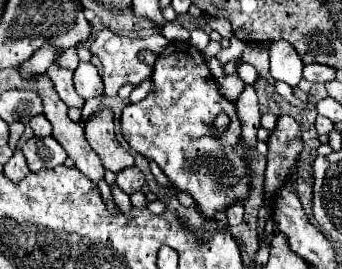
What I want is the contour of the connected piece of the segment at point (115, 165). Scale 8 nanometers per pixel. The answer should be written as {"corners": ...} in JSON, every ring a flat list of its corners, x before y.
{"corners":[[108,109,100,111,92,121,88,121,84,131,86,131,86,139,90,147,102,159,104,169,118,173,134,165,134,157,116,141,112,111]]}

